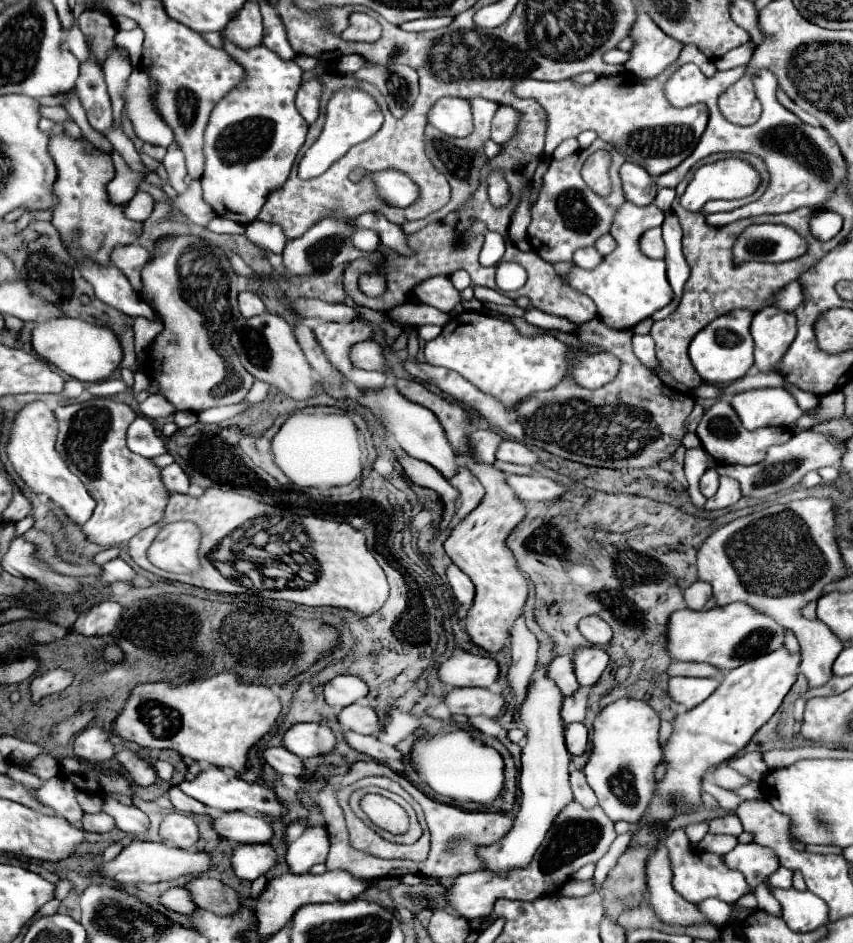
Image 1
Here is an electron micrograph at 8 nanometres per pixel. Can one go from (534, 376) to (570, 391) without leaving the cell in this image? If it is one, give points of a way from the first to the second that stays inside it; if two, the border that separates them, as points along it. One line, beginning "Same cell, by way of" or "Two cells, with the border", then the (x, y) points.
Two cells, with the border (510, 408), (537, 391), (546, 391), (556, 387), (566, 376), (571, 376), (580, 386), (589, 389), (598, 389), (609, 382)

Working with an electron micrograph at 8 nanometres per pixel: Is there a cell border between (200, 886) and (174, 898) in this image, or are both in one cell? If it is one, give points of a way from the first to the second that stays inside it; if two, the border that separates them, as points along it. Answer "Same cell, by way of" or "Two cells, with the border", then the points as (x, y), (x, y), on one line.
Two cells, with the border (186, 887), (191, 892), (193, 901), (195, 902), (195, 905), (197, 905), (198, 908)

